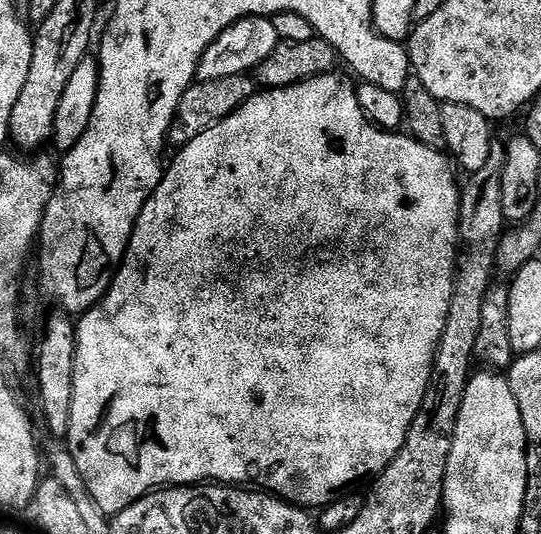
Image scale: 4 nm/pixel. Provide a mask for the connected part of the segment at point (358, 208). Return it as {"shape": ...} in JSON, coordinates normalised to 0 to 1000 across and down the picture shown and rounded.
{"shape":[[[608,137],[608,139],[603,139],[603,140],[582,140],[582,142],[580,142],[580,144],[579,144],[579,146],[577,146],[577,148],[567,148],[567,150],[566,150],[566,152],[558,152],[558,154],[556,154],[556,155],[545,155],[545,157],[543,157],[543,159],[536,159],[536,161],[534,161],[534,163],[506,163],[506,165],[501,165],[501,167],[488,167],[488,169],[482,169],[482,170],[481,170],[481,172],[479,172],[479,174],[475,174],[475,176],[473,176],[473,180],[470,180],[470,182],[468,182],[468,184],[466,184],[466,185],[464,185],[464,187],[462,187],[462,189],[455,189],[455,197],[447,197],[447,199],[445,199],[445,200],[442,200],[442,204],[440,204],[440,206],[438,206],[438,208],[434,208],[434,210],[433,210],[433,212],[425,212],[425,219],[418,219],[418,221],[416,221],[416,223],[412,223],[412,225],[410,225],[410,227],[403,227],[403,234],[396,234],[396,236],[394,236],[394,238],[384,238],[384,240],[383,240],[383,242],[381,242],[381,243],[377,243],[377,247],[373,247],[373,251],[370,251],[370,253],[368,253],[368,255],[366,255],[366,257],[359,257],[359,264],[351,264],[351,266],[349,266],[349,268],[342,268],[342,270],[338,270],[338,273],[335,273],[335,275],[333,275],[333,277],[331,277],[331,281],[327,281],[327,283],[333,283],[333,285],[329,285],[329,287],[327,287],[327,290],[325,290],[325,300],[322,300],[322,301],[320,301],[320,305],[316,305],[316,303],[312,303],[312,305],[311,305],[311,307],[309,307],[309,313],[307,313],[307,318],[305,318],[305,322],[303,322],[303,335],[301,335],[301,337],[299,337],[299,341],[298,341],[298,343],[296,343],[296,345],[294,345],[294,346],[292,346],[292,354],[285,354],[285,361],[283,361],[283,363],[281,363],[281,367],[277,367],[277,369],[275,369],[275,373],[274,373],[274,375],[272,375],[272,376],[270,376],[270,384],[268,384],[268,386],[266,386],[266,390],[264,390],[264,391],[262,391],[262,399],[261,399],[261,401],[259,401],[259,403],[257,403],[257,404],[255,404],[255,408],[253,408],[253,410],[251,410],[251,419],[250,419],[250,421],[248,421],[248,429],[246,429],[246,431],[244,431],[244,442],[242,442],[242,444],[240,444],[240,451],[238,451],[238,453],[237,453],[237,464],[235,464],[235,466],[233,466],[233,474],[231,474],[231,476],[229,476],[229,485],[227,485],[227,489],[226,489],[226,491],[224,491],[224,493],[222,493],[222,498],[220,498],[220,500],[216,500],[216,504],[214,504],[214,517],[213,517],[213,519],[211,519],[211,521],[209,521],[209,522],[207,522],[207,530],[205,530],[205,534],[203,534],[203,536],[200,536],[200,545],[198,545],[198,547],[196,547],[196,551],[194,551],[194,552],[192,552],[192,554],[190,554],[190,556],[189,556],[189,558],[187,558],[187,560],[185,560],[185,564],[183,564],[183,567],[179,567],[179,569],[177,569],[177,573],[176,573],[176,575],[168,575],[168,577],[166,577],[166,579],[165,579],[165,581],[163,581],[163,582],[159,582],[159,584],[155,584],[155,588],[153,588],[153,590],[150,590],[150,592],[146,592],[146,597],[144,597],[144,603],[142,603],[142,605],[140,605],[140,674],[139,674],[139,676],[137,676],[137,751],[135,751],[135,753],[133,753],[133,764],[131,764],[131,766],[129,766],[129,803],[128,803],[128,805],[126,805],[126,818],[124,818],[124,824],[122,824],[122,835],[124,835],[124,839],[126,839],[126,846],[129,846],[129,850],[133,850],[133,854],[135,854],[135,856],[137,856],[137,871],[139,871],[139,873],[140,873],[140,876],[142,876],[142,878],[144,878],[144,886],[146,886],[146,888],[148,888],[148,891],[152,891],[152,895],[155,895],[155,906],[157,906],[157,908],[159,908],[159,916],[161,916],[161,918],[163,918],[163,921],[165,921],[165,923],[166,923],[166,931],[174,931],[174,938],[176,938],[176,940],[177,940],[177,944],[179,944],[179,946],[181,946],[181,953],[189,953],[189,955],[190,955],[190,957],[192,957],[192,961],[194,961],[194,964],[198,964],[198,966],[201,966],[201,968],[211,968],[211,966],[214,966],[214,964],[216,964],[216,963],[218,963],[218,959],[222,959],[222,957],[229,957],[229,955],[233,955],[233,951],[237,951],[237,949],[238,949],[238,946],[240,946],[240,944],[244,944],[244,942],[251,942],[251,940],[255,940],[255,938],[257,938],[257,934],[259,934],[259,933],[262,933],[262,931],[264,931],[264,929],[266,929],[266,927],[272,927],[272,925],[275,925],[275,923],[279,923],[279,921],[283,921],[283,919],[287,919],[287,918],[290,918],[290,916],[309,916],[309,914],[314,914],[314,912],[336,912],[336,910],[342,910],[342,908],[377,908],[377,906],[383,906],[383,904],[386,904],[386,906],[392,906],[392,908],[464,908],[464,910],[466,910],[466,912],[468,912],[468,914],[473,914],[473,916],[479,916],[479,918],[482,918],[482,919],[486,919],[486,921],[490,921],[490,923],[501,923],[501,925],[505,925],[505,927],[508,927],[508,929],[512,929],[512,931],[516,931],[516,933],[521,933],[521,934],[530,934],[530,936],[532,936],[532,940],[536,940],[536,942],[543,942],[543,944],[547,944],[547,948],[549,948],[549,949],[553,949],[553,951],[556,951],[556,953],[579,953],[579,951],[577,951],[577,949],[584,949],[584,951],[582,951],[582,953],[597,953],[597,951],[601,951],[601,949],[606,949],[606,948],[608,948],[608,946],[610,946],[610,944],[612,944],[612,942],[614,942],[614,940],[621,940],[621,938],[625,938],[625,936],[627,936],[627,934],[628,934],[628,933],[632,933],[632,931],[636,931],[636,929],[640,929],[640,927],[656,927],[656,925],[660,925],[660,923],[665,923],[665,921],[671,921],[671,919],[673,919],[673,918],[675,918],[675,912],[677,912],[677,906],[678,906],[678,904],[680,904],[680,903],[682,903],[682,901],[688,901],[688,899],[693,899],[693,895],[695,895],[695,891],[697,891],[697,890],[704,890],[704,886],[706,886],[706,884],[708,884],[708,882],[710,882],[710,880],[712,880],[712,878],[713,878],[713,871],[721,871],[721,863],[728,863],[728,856],[730,856],[730,854],[732,854],[732,850],[734,850],[734,848],[736,848],[736,841],[743,841],[743,833],[745,833],[745,831],[747,831],[747,828],[749,828],[749,826],[750,826],[750,811],[758,811],[758,796],[760,796],[760,794],[762,794],[762,790],[763,790],[763,788],[765,788],[765,781],[767,781],[767,779],[769,779],[769,775],[771,775],[771,773],[773,773],[773,766],[774,766],[774,764],[776,764],[776,760],[778,760],[778,758],[780,758],[780,743],[787,743],[787,728],[789,728],[789,727],[791,727],[791,715],[793,715],[793,713],[795,713],[795,699],[797,699],[797,697],[799,697],[799,685],[800,685],[800,684],[802,684],[802,669],[804,669],[804,667],[806,667],[806,655],[808,655],[808,654],[810,654],[810,639],[811,639],[811,637],[813,637],[813,633],[815,633],[815,631],[817,631],[817,616],[824,616],[824,594],[826,594],[826,592],[828,592],[828,588],[830,588],[830,586],[832,586],[832,556],[834,556],[834,554],[835,554],[835,543],[837,543],[837,541],[839,541],[839,526],[841,526],[841,524],[843,524],[843,474],[845,474],[845,468],[847,468],[847,457],[848,457],[848,453],[850,453],[850,438],[848,438],[848,436],[847,436],[847,414],[848,414],[848,412],[850,412],[850,360],[852,360],[852,352],[850,352],[850,350],[848,350],[848,348],[847,348],[847,343],[845,343],[845,350],[843,350],[843,335],[841,335],[841,331],[839,331],[839,330],[835,330],[835,316],[837,316],[837,318],[839,318],[839,313],[837,313],[837,307],[835,307],[835,305],[834,305],[834,303],[832,303],[832,298],[830,298],[830,292],[828,292],[828,290],[826,290],[826,288],[821,288],[821,287],[819,287],[819,285],[813,285],[813,283],[804,283],[804,281],[802,281],[802,279],[800,279],[800,277],[791,277],[791,275],[789,275],[789,273],[787,273],[787,272],[784,272],[784,270],[782,270],[782,268],[780,268],[780,264],[776,264],[776,262],[773,262],[773,260],[769,260],[769,258],[763,258],[763,257],[762,257],[762,253],[758,253],[758,251],[754,251],[754,249],[734,249],[734,247],[732,247],[732,245],[713,245],[713,243],[704,243],[704,242],[702,242],[702,240],[701,240],[701,238],[697,238],[697,236],[695,236],[695,234],[693,234],[693,232],[689,232],[689,230],[688,230],[688,228],[686,228],[686,225],[684,225],[684,223],[680,223],[680,219],[678,219],[678,215],[677,215],[677,212],[673,212],[673,210],[671,210],[671,208],[669,208],[669,200],[665,200],[665,197],[664,197],[664,174],[662,174],[662,170],[660,170],[660,165],[658,165],[658,163],[656,163],[656,161],[654,161],[654,155],[652,155],[652,150],[651,150],[651,148],[649,148],[649,146],[643,146],[643,148],[645,148],[645,150],[643,150],[643,148],[634,148],[634,144],[632,144],[632,142],[628,142],[628,140],[621,140],[621,139],[623,139],[623,137]]]}

